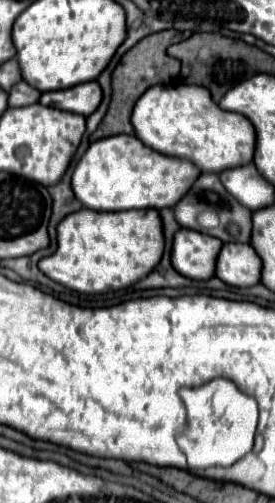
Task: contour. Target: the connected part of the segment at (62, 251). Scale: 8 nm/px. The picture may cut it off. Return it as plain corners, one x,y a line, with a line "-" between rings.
155,209
97,213
75,211
57,225
57,251
39,261
39,269
53,281
79,293
107,293
125,289
153,271
163,255
163,229

